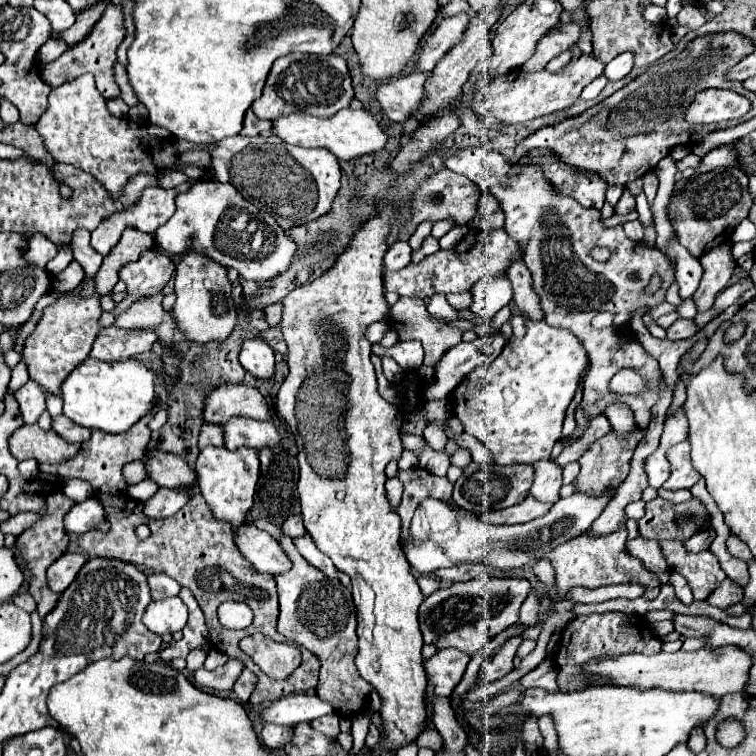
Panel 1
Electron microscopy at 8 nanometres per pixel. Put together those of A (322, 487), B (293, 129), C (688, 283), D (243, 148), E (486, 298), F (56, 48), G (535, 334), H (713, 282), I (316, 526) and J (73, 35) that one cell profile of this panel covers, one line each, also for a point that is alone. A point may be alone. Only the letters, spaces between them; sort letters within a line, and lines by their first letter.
A I
B
C
D
E
F
G
H
J

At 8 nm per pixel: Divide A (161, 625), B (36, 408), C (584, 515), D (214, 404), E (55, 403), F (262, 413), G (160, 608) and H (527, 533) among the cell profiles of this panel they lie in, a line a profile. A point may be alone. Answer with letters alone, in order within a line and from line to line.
A G
B
C H
D F
E

